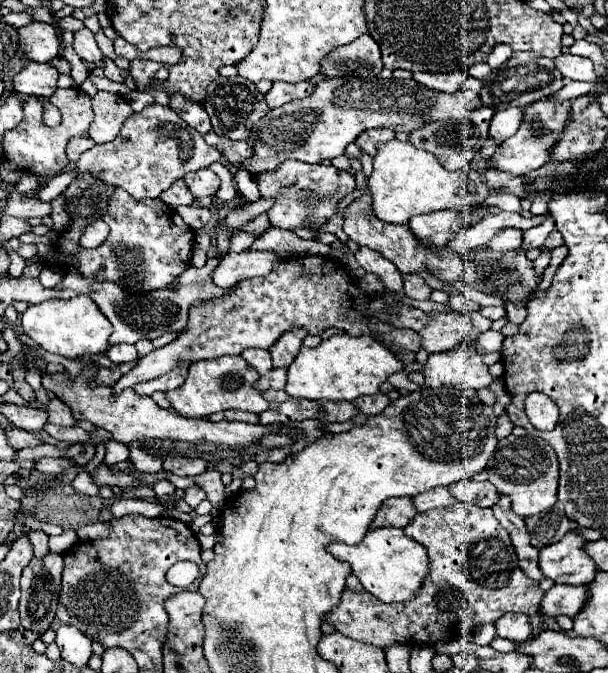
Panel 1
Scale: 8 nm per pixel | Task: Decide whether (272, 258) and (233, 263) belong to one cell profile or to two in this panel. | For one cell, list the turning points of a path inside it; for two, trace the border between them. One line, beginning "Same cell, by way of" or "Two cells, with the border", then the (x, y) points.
Same cell, by way of (251, 261)

